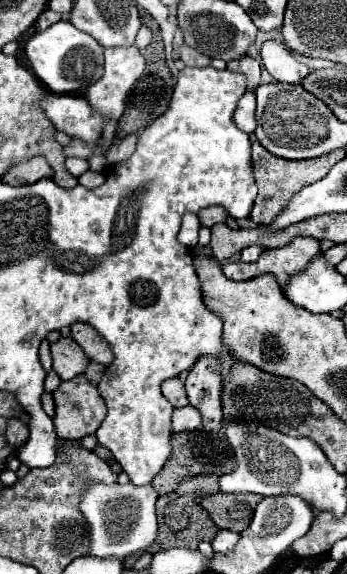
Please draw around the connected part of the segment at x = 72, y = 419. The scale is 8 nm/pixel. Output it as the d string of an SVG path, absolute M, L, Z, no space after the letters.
M77 375L53 391L55 399L55 431L59 439L83 439L89 433L95 433L101 421L107 415L103 397L97 387L85 377Z

